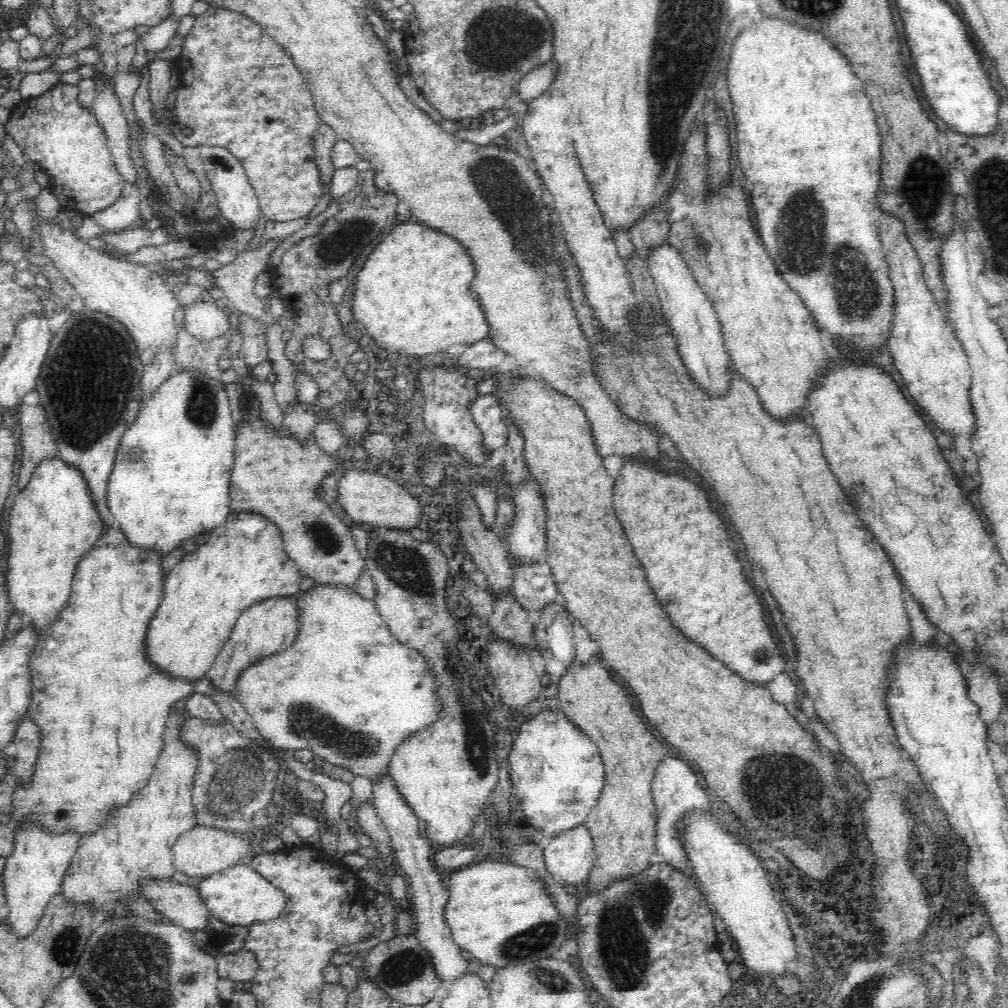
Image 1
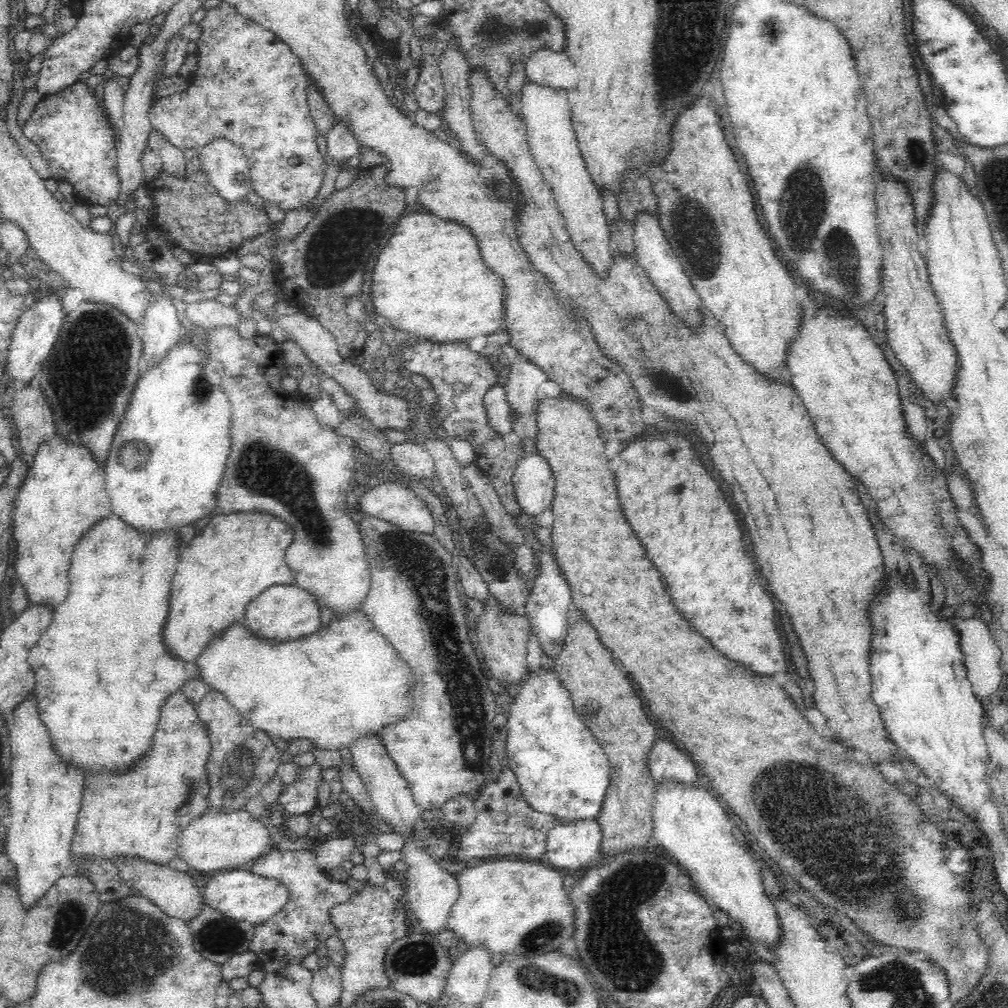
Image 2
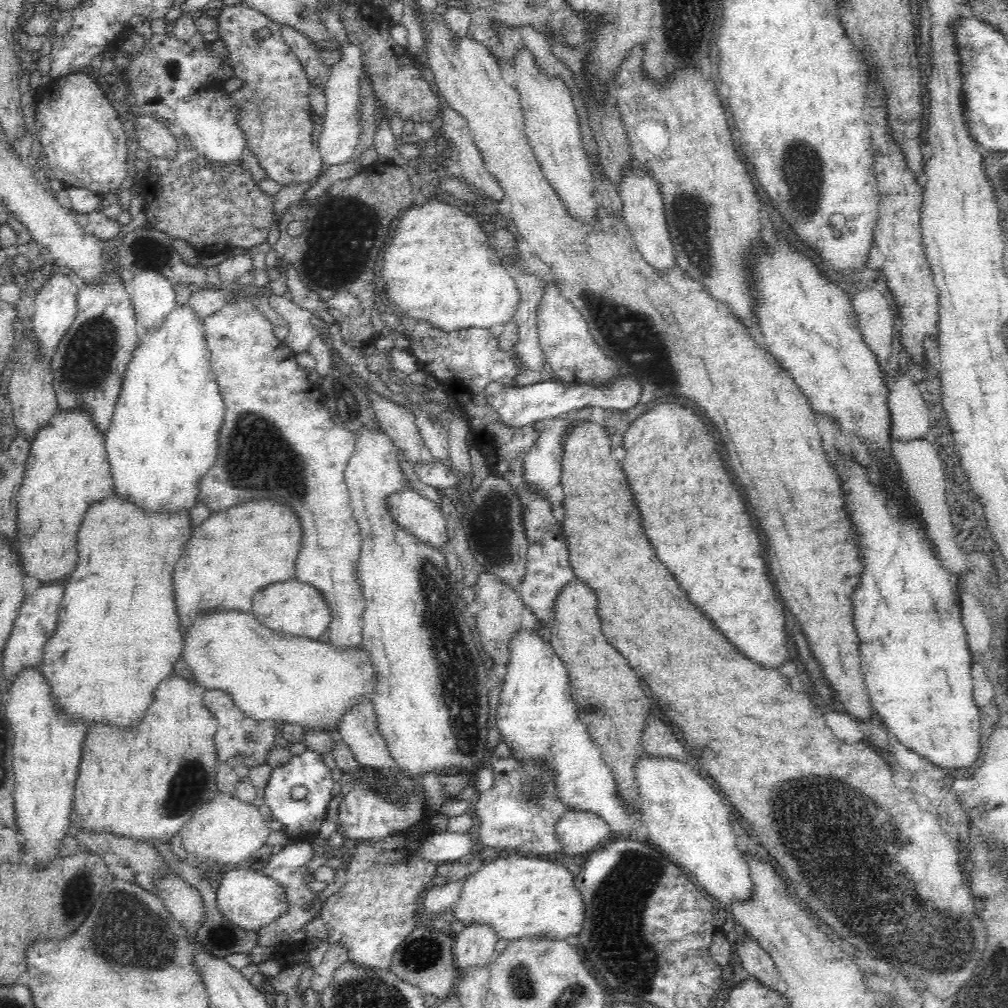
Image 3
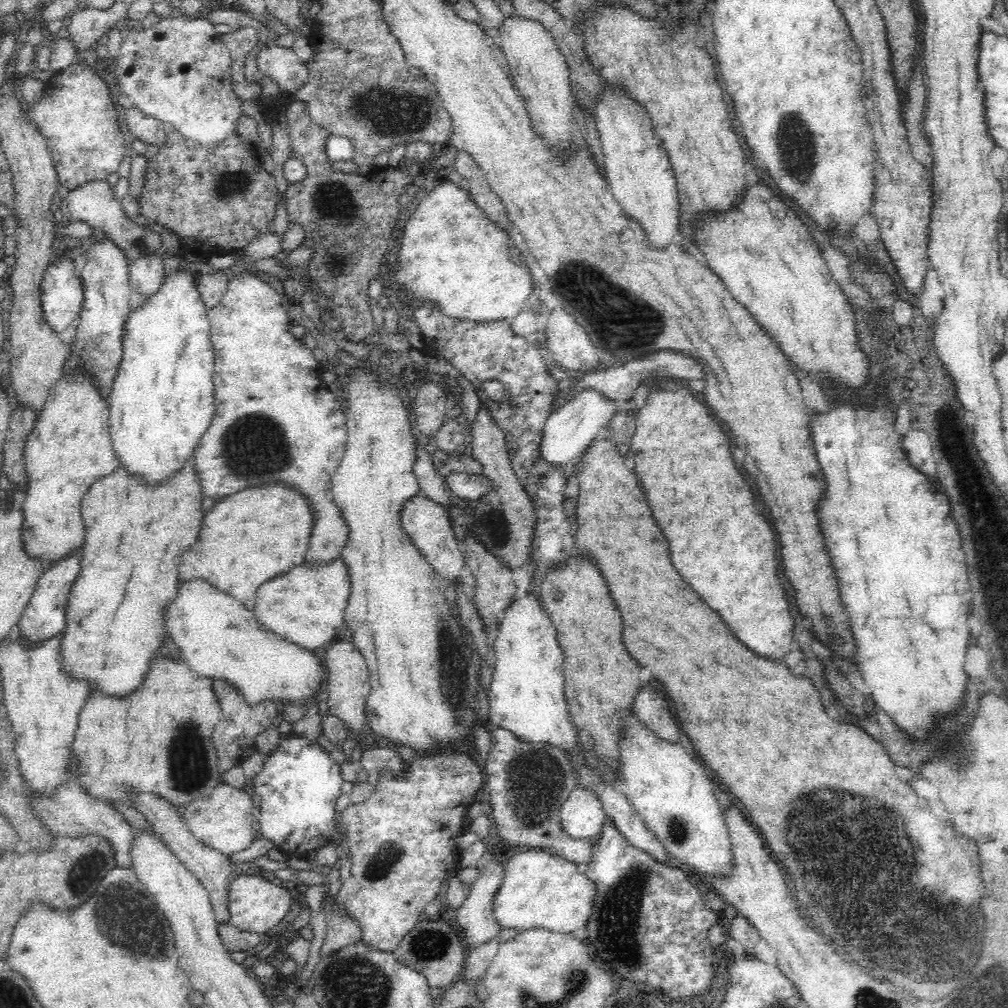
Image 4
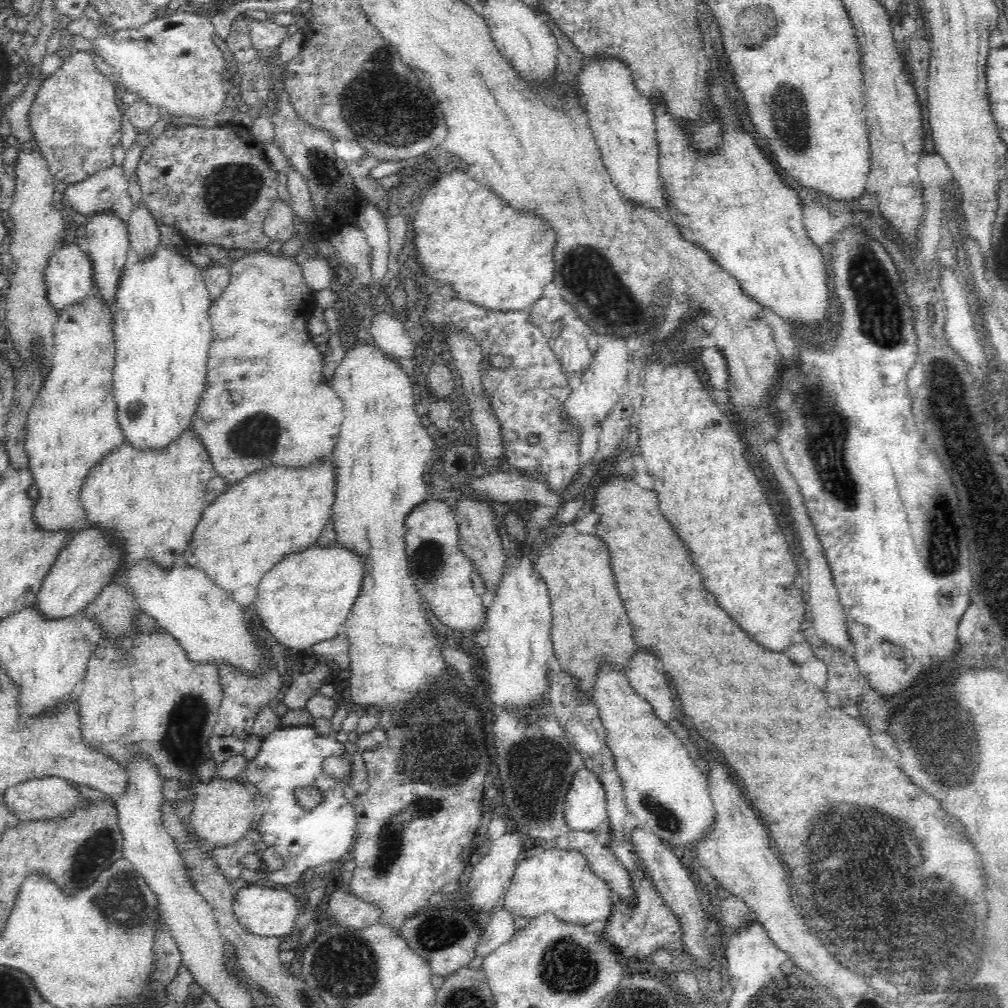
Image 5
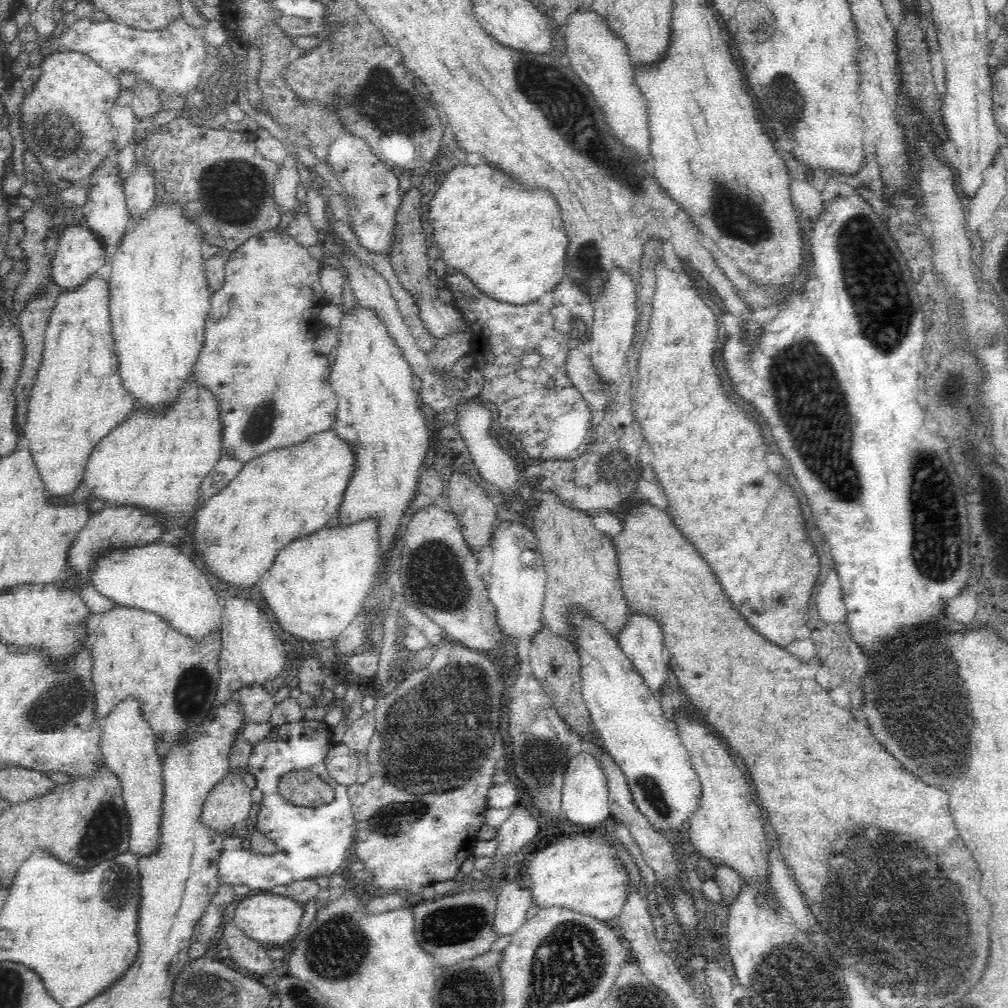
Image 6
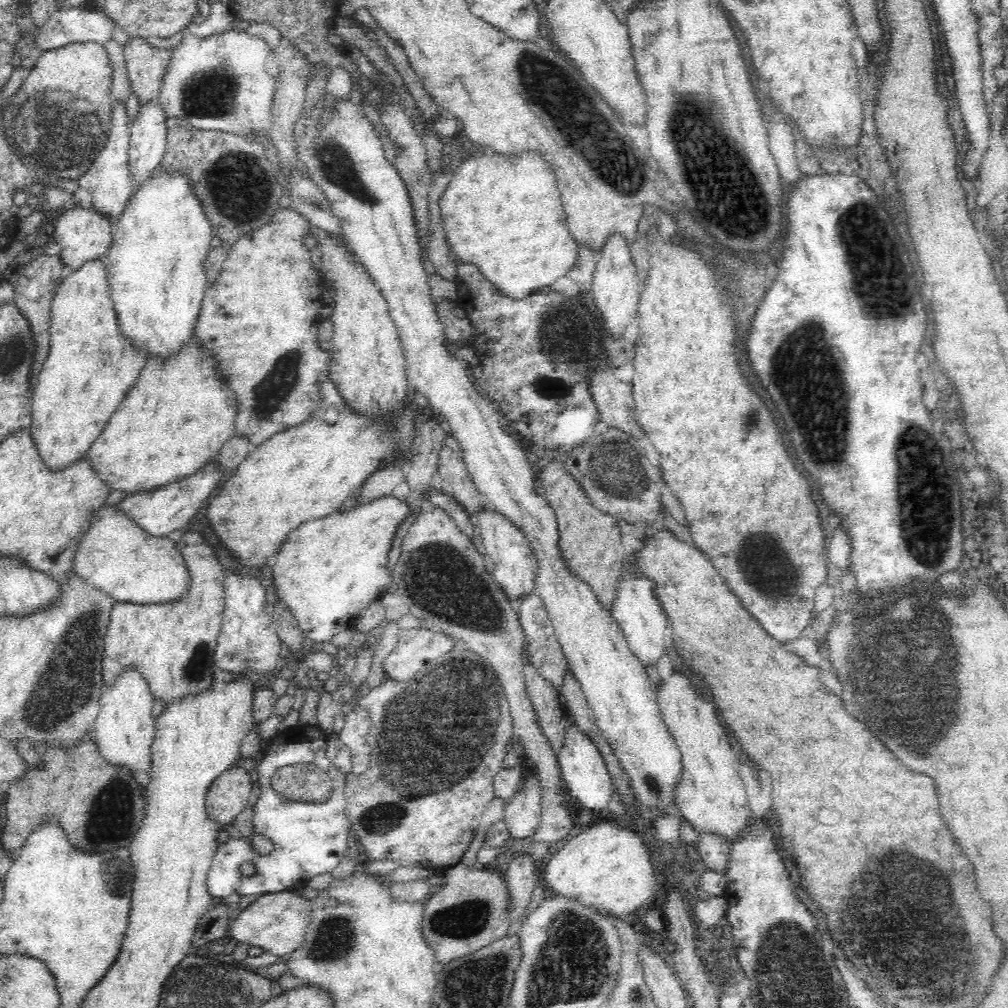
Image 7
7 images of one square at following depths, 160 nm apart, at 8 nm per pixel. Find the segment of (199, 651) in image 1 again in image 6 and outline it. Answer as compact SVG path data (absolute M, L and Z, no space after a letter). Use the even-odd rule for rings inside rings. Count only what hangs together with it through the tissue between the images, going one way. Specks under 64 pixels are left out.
M332 424L328 430L312 434L300 444L270 450L248 460L234 480L205 501L198 510L193 536L196 555L206 569L231 586L248 590L259 584L282 546L290 544L290 540L296 540L298 536L304 536L306 532L322 528L329 518L337 516L346 488L357 470L357 456L355 445L338 437L337 428Z

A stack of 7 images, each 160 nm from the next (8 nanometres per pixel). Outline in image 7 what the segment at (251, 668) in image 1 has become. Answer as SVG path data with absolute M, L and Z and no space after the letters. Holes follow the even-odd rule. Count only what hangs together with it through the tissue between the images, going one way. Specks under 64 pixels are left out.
M103 504L86 516L87 523L77 538L73 558L73 571L89 580L92 585L112 595L114 600L134 604L163 603L177 599L188 584L188 573L180 551L175 542L165 536L154 536L125 514L116 505Z

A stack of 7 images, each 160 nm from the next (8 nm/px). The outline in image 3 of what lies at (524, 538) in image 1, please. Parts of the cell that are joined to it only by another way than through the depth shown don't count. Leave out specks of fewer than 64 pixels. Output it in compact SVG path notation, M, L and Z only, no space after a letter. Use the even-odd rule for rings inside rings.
M582 407L575 411L570 411L564 418L556 417L556 420L552 420L552 424L545 430L540 432L538 439L533 444L533 448L530 448L525 461L525 478L526 481L534 485L538 489L544 489L549 492L550 498L552 498L552 510L554 510L554 518L562 523L562 518L566 515L565 510L565 495L562 488L562 462L565 454L565 443L569 438L569 435L576 429L579 424L585 423L586 420L590 420L592 416L592 410L594 407Z

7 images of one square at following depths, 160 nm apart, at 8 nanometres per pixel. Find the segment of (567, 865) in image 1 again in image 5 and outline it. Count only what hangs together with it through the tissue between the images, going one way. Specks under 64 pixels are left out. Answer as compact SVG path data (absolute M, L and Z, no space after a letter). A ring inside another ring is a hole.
M585 764L578 767L565 796L564 816L573 831L589 835L608 819L606 789Z

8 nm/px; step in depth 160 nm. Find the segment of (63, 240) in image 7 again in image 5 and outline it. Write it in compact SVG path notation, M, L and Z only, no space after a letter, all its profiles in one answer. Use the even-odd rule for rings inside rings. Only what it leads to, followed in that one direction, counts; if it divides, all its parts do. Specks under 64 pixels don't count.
M76 242L56 248L45 270L46 292L58 312L94 292L90 257Z

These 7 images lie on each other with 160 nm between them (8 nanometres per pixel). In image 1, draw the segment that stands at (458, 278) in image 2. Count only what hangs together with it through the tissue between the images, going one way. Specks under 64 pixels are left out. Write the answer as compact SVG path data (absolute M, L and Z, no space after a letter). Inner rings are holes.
M410 218L406 220L404 224L396 226L392 230L392 234L372 252L370 258L366 258L368 262L363 264L362 269L356 275L356 283L354 284L354 290L352 294L352 314L353 320L360 322L366 328L366 333L369 334L368 340L376 342L376 345L380 349L386 352L402 352L406 355L416 355L416 358L423 358L429 354L435 354L446 350L453 344L467 344L471 345L483 338L489 336L490 323L486 321L486 311L482 307L482 300L478 297L478 294L473 291L474 276L476 276L476 268L474 268L474 262L472 258L468 256L466 248L452 236L448 236L446 232L438 232L436 228L430 228L430 226L424 226L420 224L418 218Z

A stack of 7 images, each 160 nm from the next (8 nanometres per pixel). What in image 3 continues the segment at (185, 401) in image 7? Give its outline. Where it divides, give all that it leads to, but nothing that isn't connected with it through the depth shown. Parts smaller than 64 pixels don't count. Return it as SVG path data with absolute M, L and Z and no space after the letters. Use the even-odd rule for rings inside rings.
M117 492L90 504L77 534L80 560L69 576L57 628L46 642L40 665L52 684L54 700L68 715L82 718L87 726L100 722L116 722L122 727L138 724L152 700L156 684L172 674L173 664L183 649L173 577L192 530L194 526L186 508L176 512L147 512Z

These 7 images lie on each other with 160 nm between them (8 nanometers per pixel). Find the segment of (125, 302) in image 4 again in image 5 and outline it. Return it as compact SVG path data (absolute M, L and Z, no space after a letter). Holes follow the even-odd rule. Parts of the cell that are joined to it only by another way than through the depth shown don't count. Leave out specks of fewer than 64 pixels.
M110 209L90 213L87 217L86 241L88 242L90 261L92 261L94 269L94 282L96 283L94 291L104 297L111 308L122 267L131 255L127 224L116 215L116 212Z

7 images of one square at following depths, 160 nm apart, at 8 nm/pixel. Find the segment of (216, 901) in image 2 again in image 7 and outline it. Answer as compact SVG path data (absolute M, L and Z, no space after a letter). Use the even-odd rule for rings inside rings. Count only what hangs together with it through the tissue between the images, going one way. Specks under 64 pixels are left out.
M290 890L261 896L230 923L230 937L238 940L242 948L257 946L274 956L290 955L303 944L311 908L312 901Z

